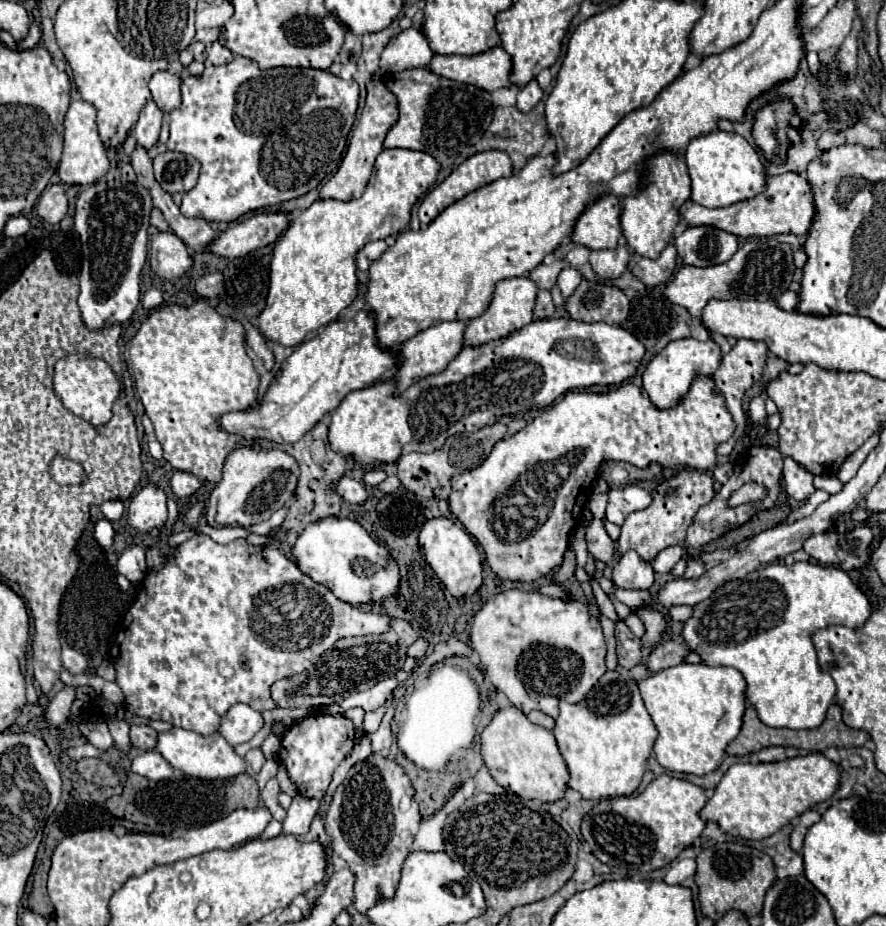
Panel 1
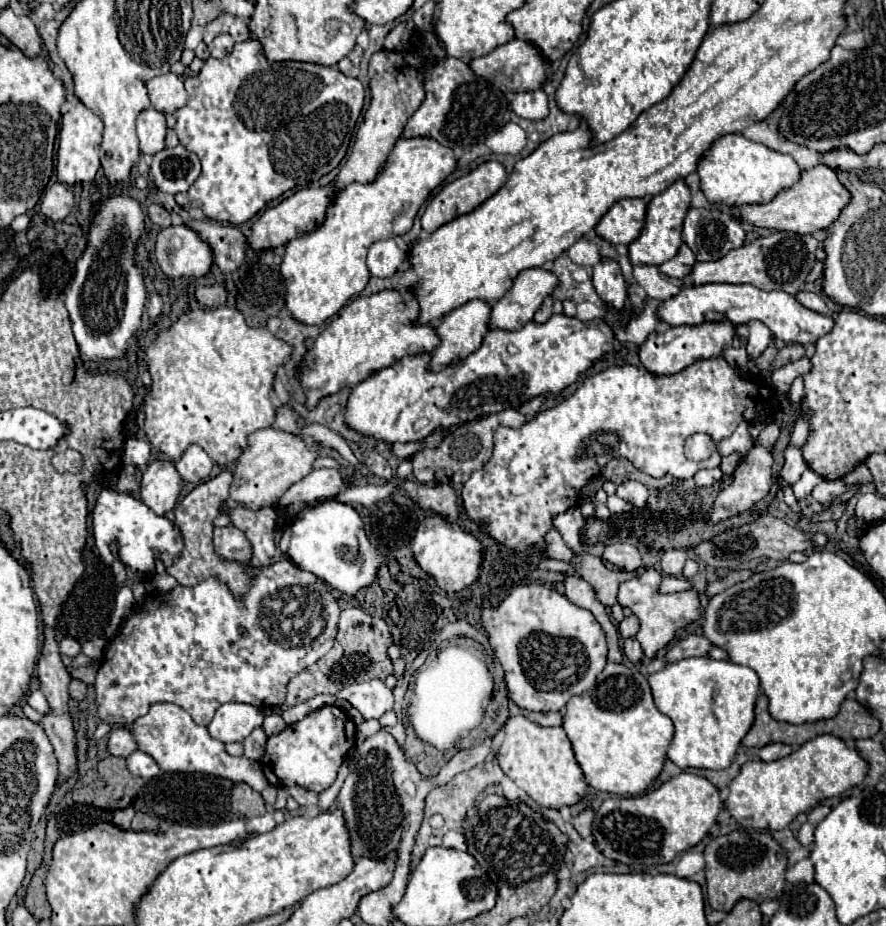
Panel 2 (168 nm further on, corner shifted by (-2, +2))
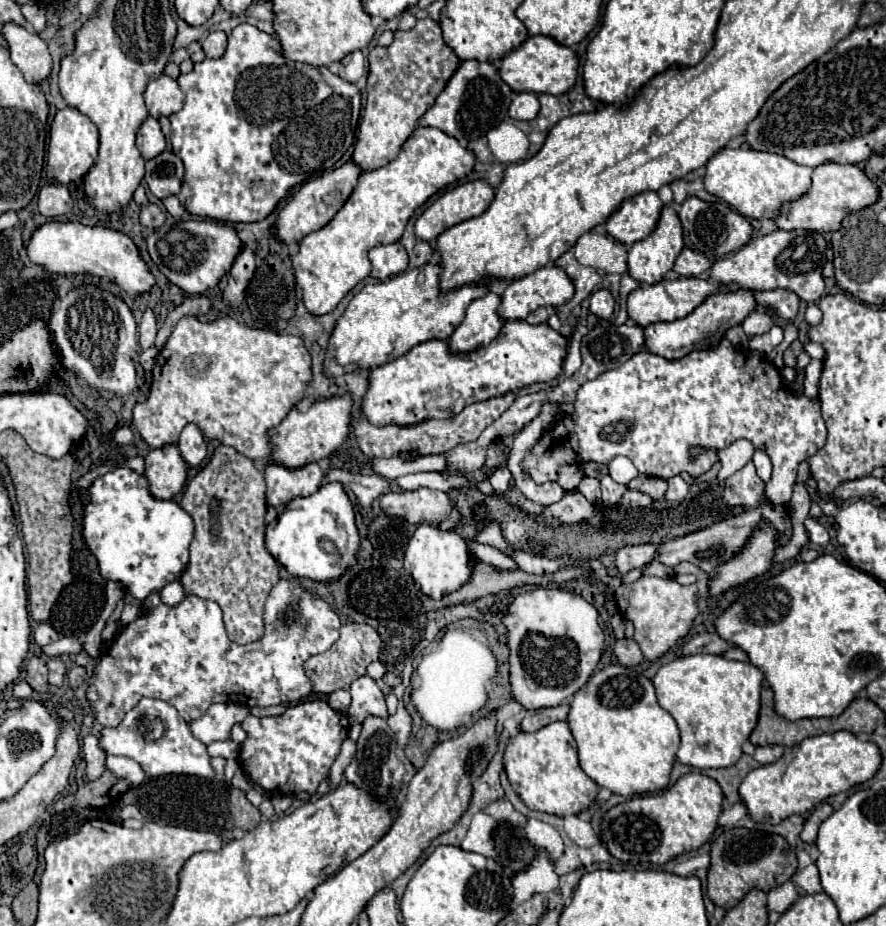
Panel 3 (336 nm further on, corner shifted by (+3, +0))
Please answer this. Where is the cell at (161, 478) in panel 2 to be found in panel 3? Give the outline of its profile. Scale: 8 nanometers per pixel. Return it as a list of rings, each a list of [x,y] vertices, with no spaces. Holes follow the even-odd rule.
[[[178,446],[152,450],[146,456],[146,472],[150,494],[158,500],[172,500],[186,484],[186,464]]]

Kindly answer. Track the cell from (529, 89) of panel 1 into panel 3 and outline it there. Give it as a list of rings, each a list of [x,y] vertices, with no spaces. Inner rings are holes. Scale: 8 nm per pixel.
[[[520,92],[514,96],[508,116],[514,120],[534,120],[540,112],[540,102],[538,96],[532,92]]]

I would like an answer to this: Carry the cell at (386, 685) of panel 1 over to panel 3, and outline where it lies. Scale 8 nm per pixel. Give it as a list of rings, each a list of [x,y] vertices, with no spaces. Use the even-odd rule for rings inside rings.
[[[360,676],[358,680],[354,680],[354,684],[350,686],[350,694],[352,694],[352,704],[348,708],[350,722],[364,722],[370,716],[388,718],[384,694],[370,676]]]

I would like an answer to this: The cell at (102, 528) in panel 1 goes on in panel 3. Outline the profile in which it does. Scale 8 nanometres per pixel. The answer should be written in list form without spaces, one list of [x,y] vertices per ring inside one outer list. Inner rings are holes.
[[[116,468],[96,478],[90,488],[92,498],[84,510],[84,540],[98,560],[102,578],[120,582],[136,600],[144,600],[150,592],[178,580],[188,564],[188,546],[194,534],[190,514],[172,500],[152,498],[146,478],[128,468]]]

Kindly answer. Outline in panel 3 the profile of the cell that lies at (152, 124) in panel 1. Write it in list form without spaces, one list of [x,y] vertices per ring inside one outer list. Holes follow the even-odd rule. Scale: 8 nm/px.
[[[148,116],[142,122],[142,126],[138,128],[138,134],[136,134],[136,146],[138,146],[140,154],[144,156],[144,160],[158,156],[166,148],[166,138],[164,138],[156,118]]]

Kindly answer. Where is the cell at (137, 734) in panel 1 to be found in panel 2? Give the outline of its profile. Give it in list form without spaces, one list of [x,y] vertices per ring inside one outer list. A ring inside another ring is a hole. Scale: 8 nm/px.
[[[113,728],[109,734],[109,740],[107,740],[107,750],[111,756],[125,758],[137,750],[137,744],[127,728]]]

